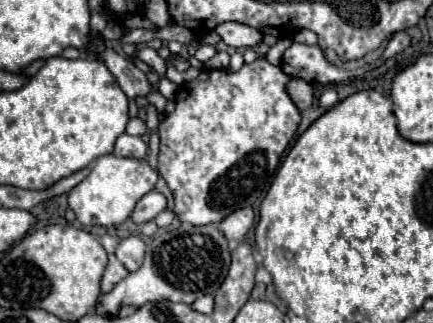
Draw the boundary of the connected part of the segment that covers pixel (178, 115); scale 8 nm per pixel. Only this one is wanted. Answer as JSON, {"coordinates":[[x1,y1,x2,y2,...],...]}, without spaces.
{"coordinates":[[256,59,240,71,204,69,192,83,186,83,176,95,176,109,160,121,158,175,168,183,174,195,174,213,182,223,210,225,220,223,230,213,252,205,272,183,282,153,292,141,300,113,286,93,288,75,266,59]]}

